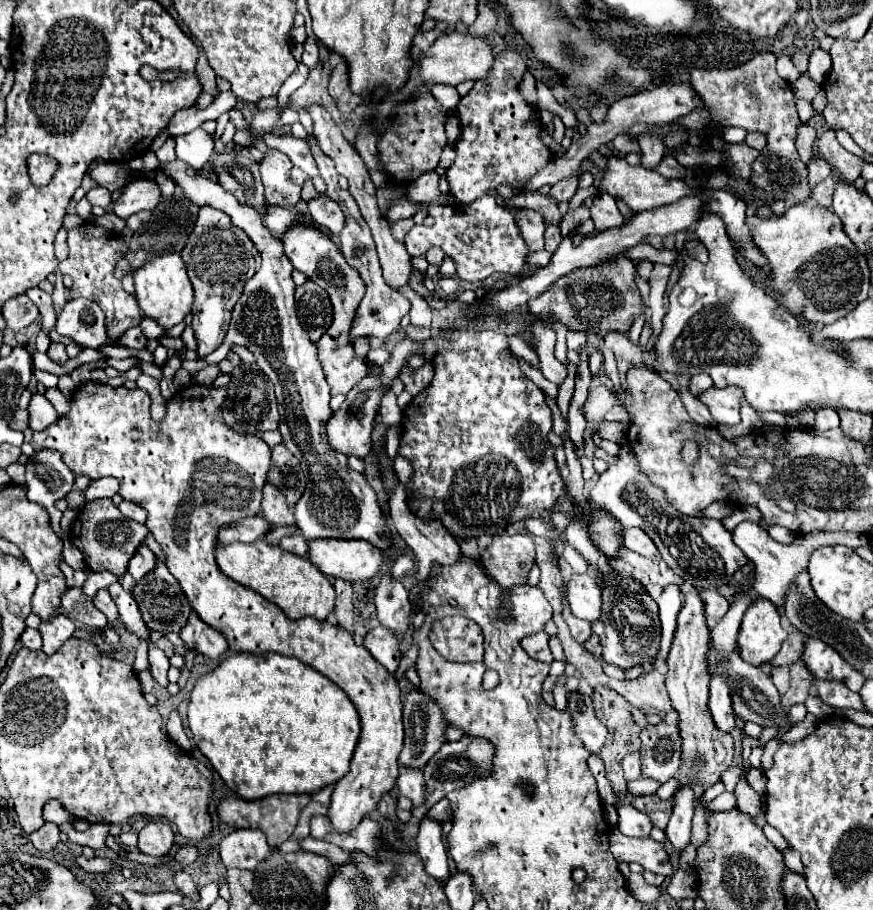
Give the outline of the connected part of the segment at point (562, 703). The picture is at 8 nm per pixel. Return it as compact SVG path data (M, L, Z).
M560 678L558 686L554 688L554 700L556 700L556 704L554 704L556 710L564 710L564 708L566 708L566 688L564 688L564 678Z

